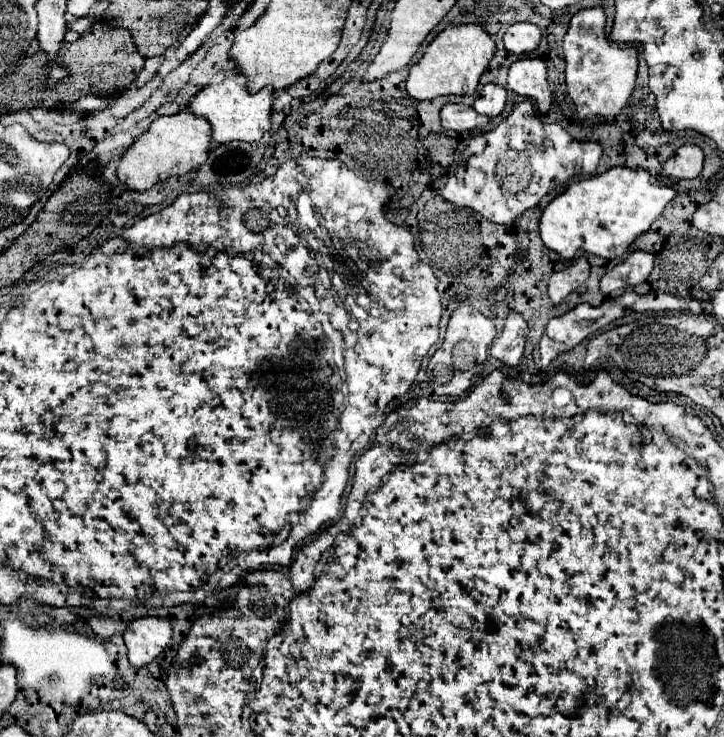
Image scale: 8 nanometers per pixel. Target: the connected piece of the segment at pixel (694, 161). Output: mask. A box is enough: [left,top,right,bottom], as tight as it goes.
[663,145,703,179]

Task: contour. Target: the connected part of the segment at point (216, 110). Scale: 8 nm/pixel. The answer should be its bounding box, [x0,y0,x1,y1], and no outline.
[189,77,271,143]

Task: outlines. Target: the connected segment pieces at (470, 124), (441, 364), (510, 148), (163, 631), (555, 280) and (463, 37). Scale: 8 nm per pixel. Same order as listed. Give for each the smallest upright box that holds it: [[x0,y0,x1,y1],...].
[[441,103,489,133],[427,305,497,397],[439,101,602,223],[123,617,171,667],[549,257,589,305],[407,25,495,99]]

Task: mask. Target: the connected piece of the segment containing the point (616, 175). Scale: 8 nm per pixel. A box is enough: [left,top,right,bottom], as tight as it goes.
[541,167,677,259]

